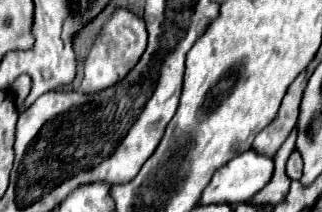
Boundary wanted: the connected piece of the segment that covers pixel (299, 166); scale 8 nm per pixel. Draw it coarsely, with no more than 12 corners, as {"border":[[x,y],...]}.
{"border":[[297,152],[287,160],[287,176],[299,180],[303,160]]}

